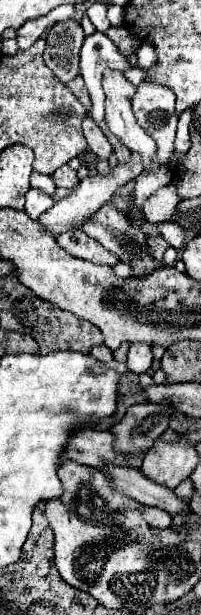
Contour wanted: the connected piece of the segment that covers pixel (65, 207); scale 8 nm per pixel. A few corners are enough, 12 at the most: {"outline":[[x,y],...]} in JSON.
{"outline":[[136,156],[88,176],[38,218],[52,236],[78,230],[140,174]]}

